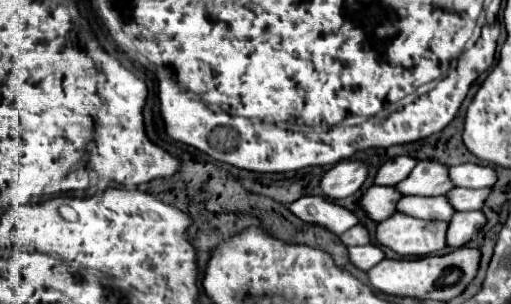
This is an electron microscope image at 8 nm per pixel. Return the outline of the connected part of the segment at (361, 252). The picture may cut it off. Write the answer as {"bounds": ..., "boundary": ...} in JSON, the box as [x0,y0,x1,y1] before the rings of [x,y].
{"bounds":[349,243,385,271],"boundary":[[[369,243],[369,245],[361,245],[361,247],[349,247],[349,261],[361,271],[369,271],[383,259],[385,259],[385,255],[377,245]]]}

